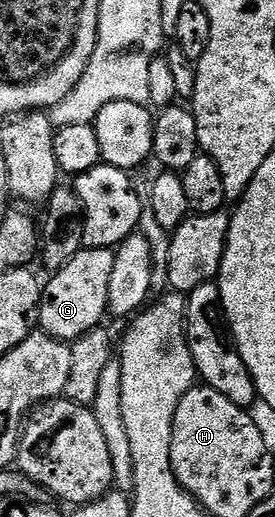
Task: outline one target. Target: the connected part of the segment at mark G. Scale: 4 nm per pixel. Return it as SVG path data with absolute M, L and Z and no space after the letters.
M84 248L79 251L77 256L73 256L73 260L69 260L69 264L65 264L65 268L54 271L48 277L51 279L45 282L39 299L38 325L41 327L42 333L49 334L52 338L58 338L60 342L71 344L75 339L98 327L103 322L103 317L108 317L109 276L113 272L114 259L114 249L97 248L92 250Z

